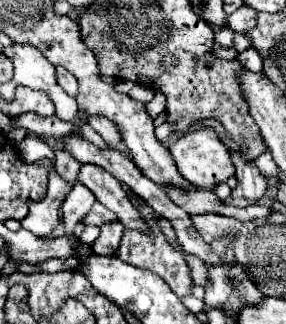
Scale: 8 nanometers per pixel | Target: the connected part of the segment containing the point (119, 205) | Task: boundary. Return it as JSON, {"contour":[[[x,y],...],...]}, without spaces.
{"contour":[[[82,165],[78,181],[84,183],[104,207],[114,211],[126,229],[134,229],[134,231],[150,235],[150,225],[140,217],[136,207],[128,201],[126,191],[122,189],[116,177],[108,175],[108,171],[104,171],[102,167]]]}

